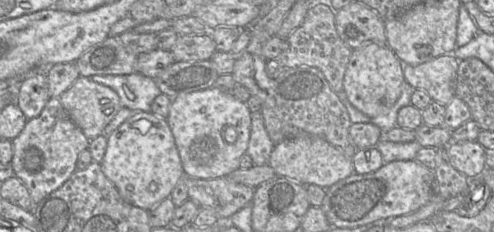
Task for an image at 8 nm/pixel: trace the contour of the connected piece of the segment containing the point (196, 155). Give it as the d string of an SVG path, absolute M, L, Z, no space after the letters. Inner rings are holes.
M211 87L181 94L172 99L166 119L174 136L186 176L200 179L214 179L226 177L240 168L241 157L246 153L250 139L251 112L246 103L234 97L231 91L222 91Z

